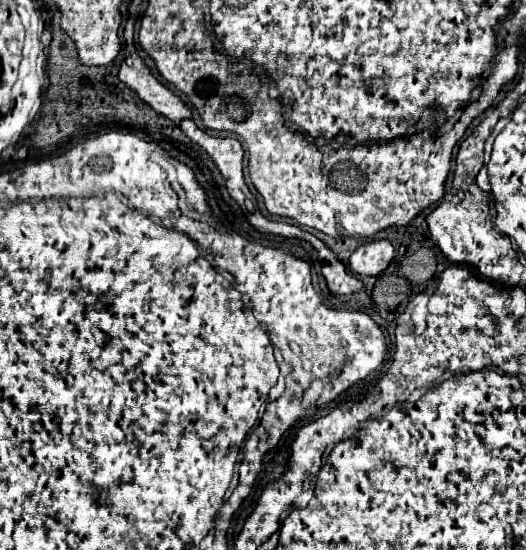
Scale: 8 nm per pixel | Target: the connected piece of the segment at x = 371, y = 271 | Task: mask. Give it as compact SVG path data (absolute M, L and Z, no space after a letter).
M372 240L350 256L350 268L360 276L378 276L388 268L394 254L394 246L388 240Z

